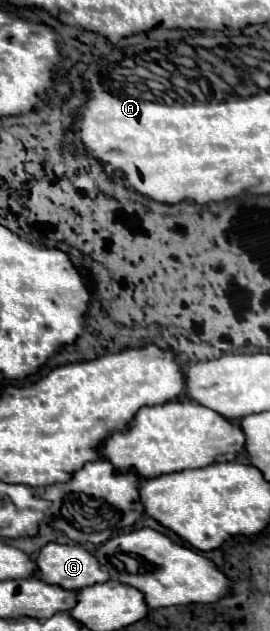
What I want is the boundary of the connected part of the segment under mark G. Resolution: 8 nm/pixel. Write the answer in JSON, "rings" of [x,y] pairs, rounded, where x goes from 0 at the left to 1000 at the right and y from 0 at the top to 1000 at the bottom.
{"rings":[[[193,859],[148,872],[148,878],[133,881],[133,894],[148,900],[148,906],[141,906],[148,919],[163,919],[178,926],[222,926],[230,932],[252,932],[252,935],[296,935],[296,932],[407,919],[400,906],[385,906],[385,900],[370,900],[370,887],[356,887],[356,881],[341,875],[326,875],[311,865],[252,865],[252,862]]]}

